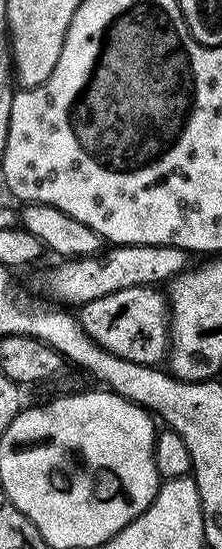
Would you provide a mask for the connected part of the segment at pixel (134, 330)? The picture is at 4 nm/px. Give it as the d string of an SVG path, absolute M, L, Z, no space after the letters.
M135 286L87 302L78 312L80 326L112 355L134 363L157 365L167 357L171 335L167 297L158 291L151 286Z

